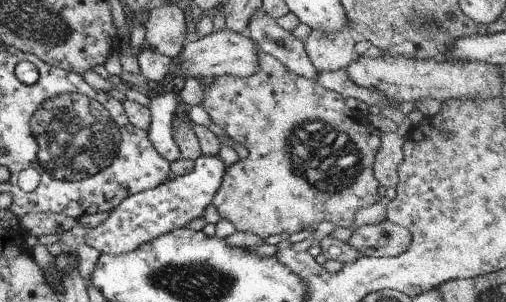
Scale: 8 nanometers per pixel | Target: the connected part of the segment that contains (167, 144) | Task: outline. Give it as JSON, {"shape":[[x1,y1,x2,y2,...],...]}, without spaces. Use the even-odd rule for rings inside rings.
{"shape":[[169,91,149,101,151,123,147,137,155,151,169,163,180,159,177,145,172,138,173,117,177,113,177,103,181,103,179,92]]}

